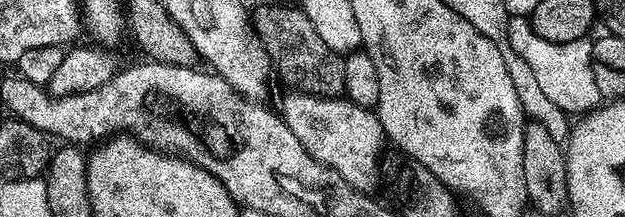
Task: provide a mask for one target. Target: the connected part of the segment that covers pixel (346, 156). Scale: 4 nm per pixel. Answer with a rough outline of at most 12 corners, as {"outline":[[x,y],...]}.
{"outline":[[287,93],[294,138],[353,188],[386,145],[380,117],[347,98]]}

